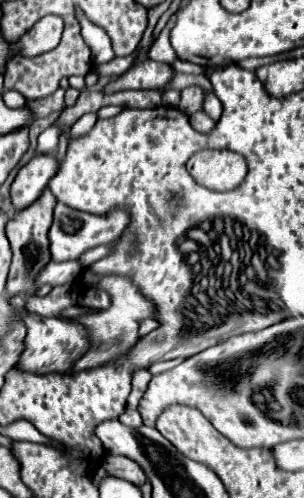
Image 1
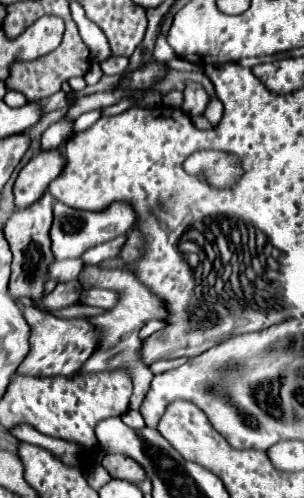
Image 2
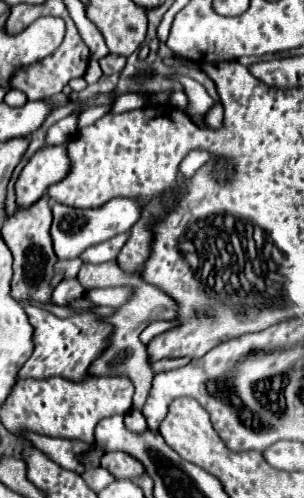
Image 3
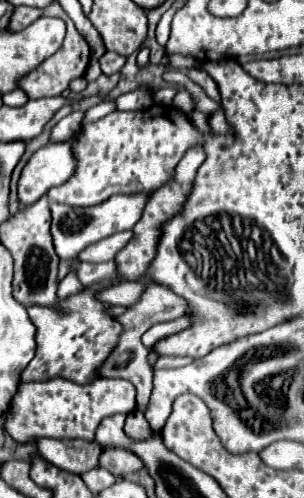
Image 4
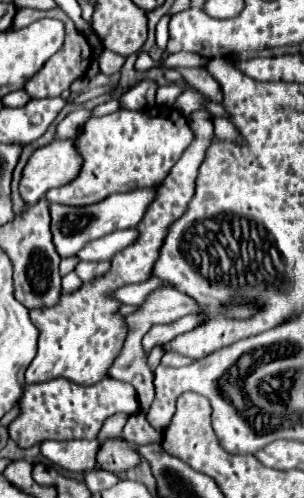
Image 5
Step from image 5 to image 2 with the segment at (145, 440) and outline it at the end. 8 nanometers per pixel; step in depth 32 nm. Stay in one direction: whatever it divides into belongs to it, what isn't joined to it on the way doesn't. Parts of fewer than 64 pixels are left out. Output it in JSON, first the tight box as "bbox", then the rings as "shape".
{"bbox":[121,410,145,430],"shape":[[[128,410],[121,416],[122,421],[133,430],[140,430],[145,426],[144,419],[138,410]]]}

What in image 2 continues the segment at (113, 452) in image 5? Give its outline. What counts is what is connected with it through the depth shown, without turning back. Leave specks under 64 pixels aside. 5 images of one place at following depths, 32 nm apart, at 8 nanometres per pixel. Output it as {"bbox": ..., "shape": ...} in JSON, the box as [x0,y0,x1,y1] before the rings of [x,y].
{"bbox":[102,454,146,482],"shape":[[[106,454],[102,458],[102,466],[108,470],[108,474],[112,478],[120,478],[120,480],[128,480],[128,482],[142,482],[146,478],[146,472],[142,470],[142,466],[138,462],[134,462],[128,456],[122,454]]]}

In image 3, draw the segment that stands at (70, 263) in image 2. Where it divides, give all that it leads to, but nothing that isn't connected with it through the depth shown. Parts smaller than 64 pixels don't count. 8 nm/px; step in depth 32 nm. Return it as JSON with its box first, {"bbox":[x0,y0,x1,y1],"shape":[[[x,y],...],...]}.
{"bbox":[56,258,84,278],"shape":[[[72,258],[72,260],[58,260],[56,262],[56,274],[62,274],[64,278],[76,278],[80,272],[80,266],[84,262],[80,258]]]}

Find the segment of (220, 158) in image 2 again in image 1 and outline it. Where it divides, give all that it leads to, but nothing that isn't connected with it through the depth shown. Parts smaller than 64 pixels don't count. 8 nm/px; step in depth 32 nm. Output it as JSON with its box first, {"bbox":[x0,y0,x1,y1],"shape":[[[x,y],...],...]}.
{"bbox":[186,150,248,190],"shape":[[[228,150],[196,152],[188,160],[186,168],[196,182],[212,190],[234,190],[236,184],[240,184],[248,174],[244,156]]]}

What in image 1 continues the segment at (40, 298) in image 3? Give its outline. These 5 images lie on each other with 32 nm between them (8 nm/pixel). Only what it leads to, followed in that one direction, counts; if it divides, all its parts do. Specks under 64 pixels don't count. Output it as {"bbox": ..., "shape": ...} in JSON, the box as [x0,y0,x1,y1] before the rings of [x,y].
{"bbox":[6,188,56,296],"shape":[[[46,188],[40,198],[36,200],[36,204],[30,204],[26,210],[16,212],[10,222],[6,224],[6,236],[10,240],[12,246],[12,264],[10,264],[10,272],[8,272],[8,282],[6,282],[6,292],[10,296],[18,294],[18,292],[26,292],[26,294],[34,294],[36,286],[34,286],[34,276],[36,272],[46,266],[50,262],[50,252],[48,252],[48,228],[52,224],[52,210],[56,206],[56,198],[52,196],[50,188]]]}

